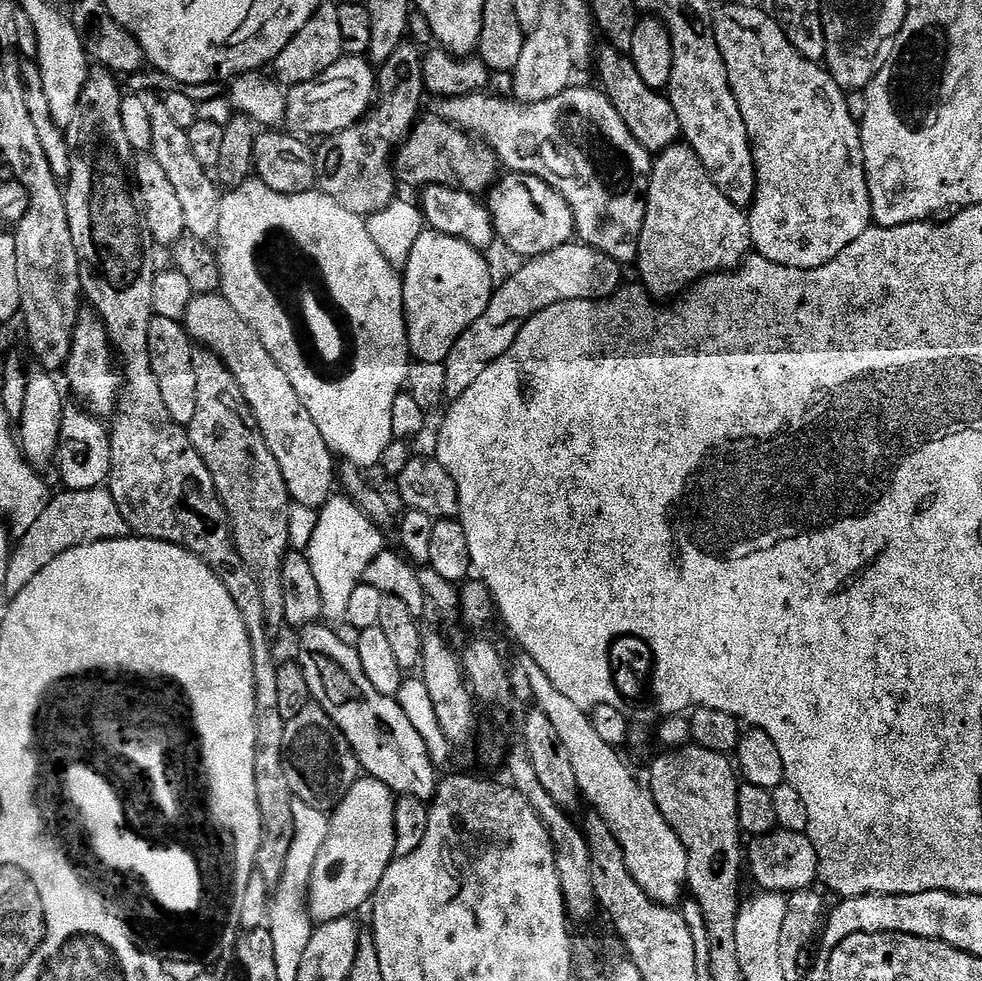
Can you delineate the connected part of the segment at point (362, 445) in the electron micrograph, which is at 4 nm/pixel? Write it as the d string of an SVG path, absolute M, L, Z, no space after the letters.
M251 178L223 195L216 236L218 241L220 240L220 248L218 246L217 251L217 263L221 274L220 294L256 331L256 337L260 339L262 346L266 346L270 358L274 358L278 366L282 366L282 374L290 378L290 386L298 390L302 406L310 410L310 418L314 418L318 430L322 430L322 438L326 438L330 446L340 444L339 455L344 455L345 461L357 466L379 465L384 459L386 446L390 446L394 439L391 411L394 400L405 391L408 369L412 367L414 357L408 346L408 322L404 319L404 281L398 269L384 257L374 238L370 238L367 219L346 210L346 206L338 206L338 202L334 202L334 198L330 198L325 192L313 190L302 194L284 194L270 188L259 178Z

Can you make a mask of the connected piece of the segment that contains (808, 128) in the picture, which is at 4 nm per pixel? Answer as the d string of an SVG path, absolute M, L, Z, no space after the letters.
M728 4L725 8L715 9L712 25L718 42L718 50L722 50L722 62L726 62L726 74L732 87L732 93L738 102L738 110L742 110L742 122L746 122L746 130L752 143L752 161L756 167L756 197L752 199L748 212L752 247L770 262L778 262L782 266L791 268L822 266L841 256L873 223L872 199L868 189L862 142L860 141L860 124L854 118L850 118L845 89L840 88L838 82L834 82L827 67L821 66L817 61L806 59L802 54L798 54L798 50L794 50L790 38L786 38L782 30L780 21L771 11L763 12L760 8L747 8L744 4Z

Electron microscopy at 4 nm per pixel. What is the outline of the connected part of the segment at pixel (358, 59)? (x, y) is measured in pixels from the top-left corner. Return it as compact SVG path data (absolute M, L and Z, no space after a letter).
M344 56L327 78L294 84L287 89L287 127L292 127L289 129L293 133L303 134L308 138L333 136L363 120L373 107L377 92L378 76L373 65L364 56Z

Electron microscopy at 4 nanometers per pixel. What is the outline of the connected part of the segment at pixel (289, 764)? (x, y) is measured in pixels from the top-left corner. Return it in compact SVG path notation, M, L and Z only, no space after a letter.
M311 703L298 714L298 718L288 721L286 742L284 743L284 765L290 778L293 797L302 802L310 802L318 810L331 813L350 794L356 781L361 779L360 759L354 754L346 734L326 714L318 703Z

